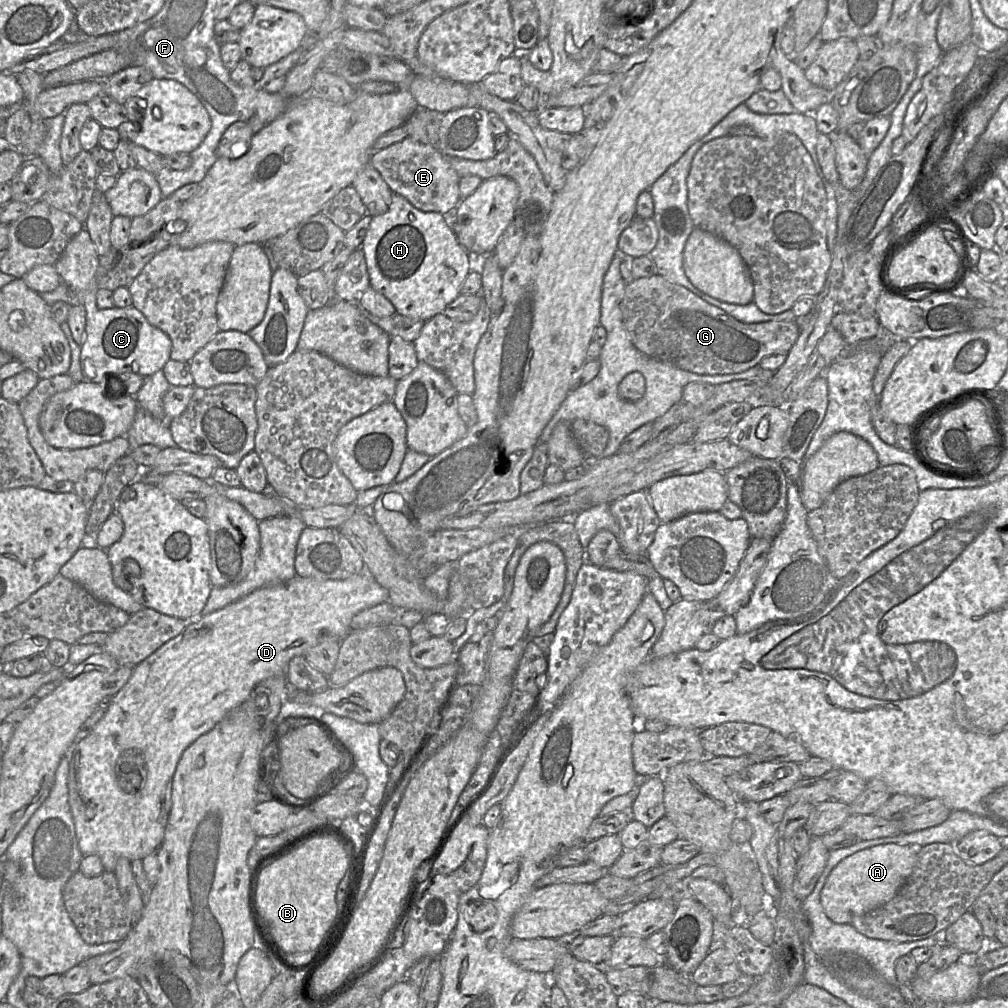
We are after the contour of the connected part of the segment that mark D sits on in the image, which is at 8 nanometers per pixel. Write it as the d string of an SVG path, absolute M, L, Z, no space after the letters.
M364 571L346 579L316 579L295 575L292 579L277 585L266 586L254 590L236 602L201 616L190 622L175 638L169 640L145 660L137 664L127 683L113 697L108 700L104 716L93 727L88 736L77 745L70 760L68 774L69 805L73 816L78 846L84 856L96 854L100 857L104 870L114 872L117 860L120 857L130 861L143 859L160 846L163 841L166 824L172 806L172 781L178 762L183 752L201 735L209 732L234 707L244 702L260 681L278 674L286 674L289 661L316 645L324 634L343 639L350 632L353 617L360 611L389 600L387 589L381 586L375 578Z

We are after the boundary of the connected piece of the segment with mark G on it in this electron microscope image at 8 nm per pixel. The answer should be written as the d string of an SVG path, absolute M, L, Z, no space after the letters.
M659 274L635 278L625 286L623 322L637 350L700 375L736 374L773 354L789 352L800 333L796 321L743 323Z

